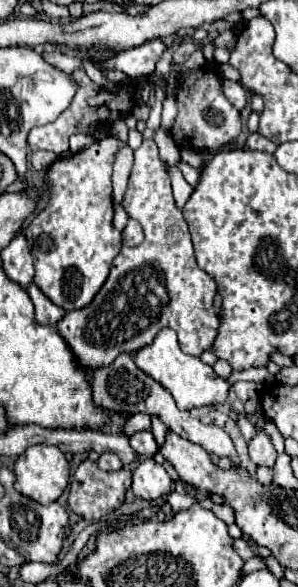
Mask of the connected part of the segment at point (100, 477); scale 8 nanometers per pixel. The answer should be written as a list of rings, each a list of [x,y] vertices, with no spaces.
[[[83,460],[79,464],[79,468],[75,470],[73,478],[71,478],[71,488],[69,488],[69,508],[81,516],[83,520],[87,522],[93,522],[93,520],[99,520],[103,518],[105,514],[121,508],[121,504],[125,502],[125,492],[127,492],[127,486],[125,482],[131,478],[131,472],[127,470],[117,470],[117,472],[103,472],[97,468],[95,462],[91,460]]]

